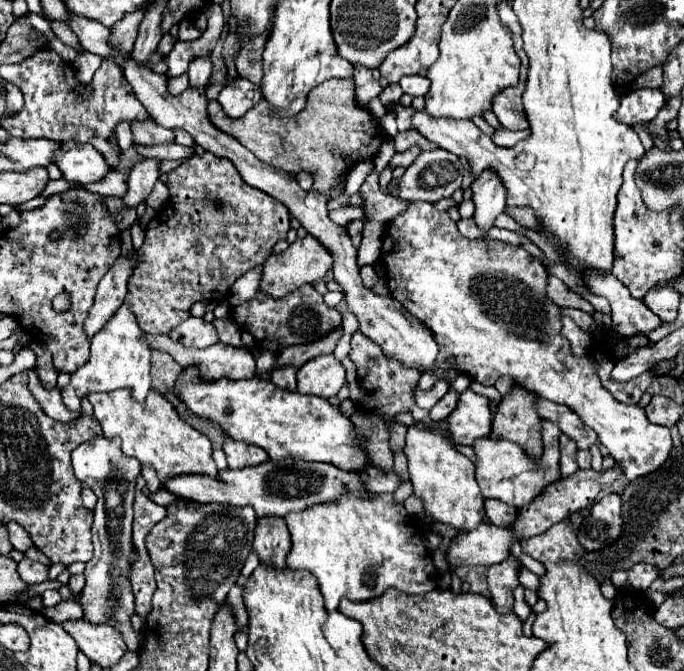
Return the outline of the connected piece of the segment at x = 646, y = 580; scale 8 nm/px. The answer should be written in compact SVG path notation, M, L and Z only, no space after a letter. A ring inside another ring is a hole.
M637 563L627 573L629 573L629 585L633 589L637 589L637 591L649 591L649 585L657 579L657 575L661 573L661 569L655 567L655 565Z

